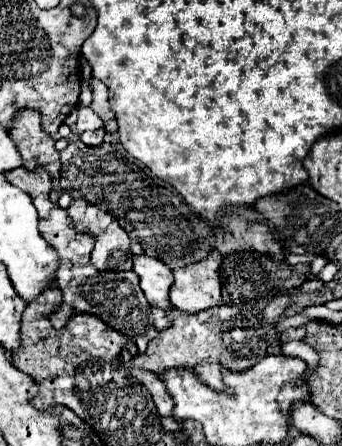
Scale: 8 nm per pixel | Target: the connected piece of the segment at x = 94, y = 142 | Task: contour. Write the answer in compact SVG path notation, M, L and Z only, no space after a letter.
M97 129L97 131L85 131L85 133L81 133L81 141L89 146L97 146L99 143L103 143L103 137L105 137L105 129Z

